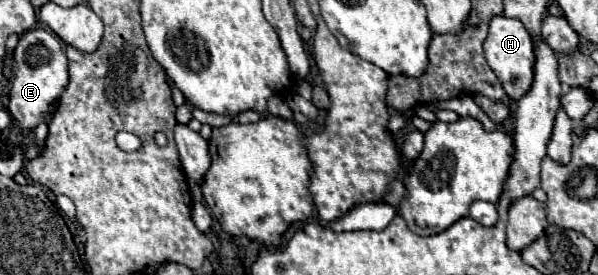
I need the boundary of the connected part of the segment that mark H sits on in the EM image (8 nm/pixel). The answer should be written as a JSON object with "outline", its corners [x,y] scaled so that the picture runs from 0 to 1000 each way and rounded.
{"outline":[[[824,62],[818,84],[818,127],[811,142],[811,200],[814,200],[814,229],[824,251],[824,265],[831,273],[831,287],[838,295],[841,324],[848,331],[848,345],[858,367],[868,367],[891,302],[891,244],[895,244],[895,156],[888,142],[888,120],[875,98],[875,84],[868,69],[855,69],[855,62]]]}

